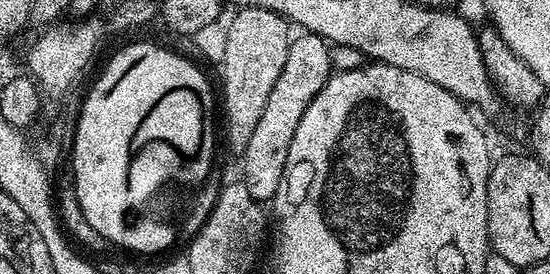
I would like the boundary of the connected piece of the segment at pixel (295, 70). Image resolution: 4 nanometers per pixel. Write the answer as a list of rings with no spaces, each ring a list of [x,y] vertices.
[[[303,31],[298,35],[291,39],[284,68],[268,95],[264,114],[260,115],[260,122],[257,123],[256,130],[252,131],[247,148],[240,154],[241,179],[248,194],[252,194],[252,198],[259,202],[273,201],[280,190],[280,178],[284,178],[284,166],[288,162],[288,146],[292,146],[292,134],[296,134],[296,126],[300,126],[300,118],[304,118],[304,110],[308,110],[312,98],[316,98],[316,94],[324,90],[332,75],[329,60],[331,45],[314,32]]]

